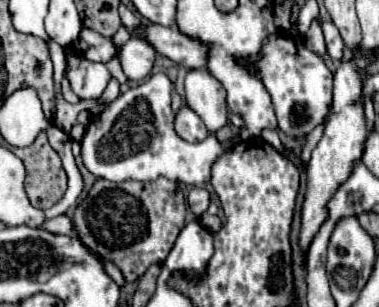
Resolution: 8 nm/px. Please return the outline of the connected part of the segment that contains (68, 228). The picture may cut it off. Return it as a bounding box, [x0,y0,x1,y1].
[41,214,77,236]

